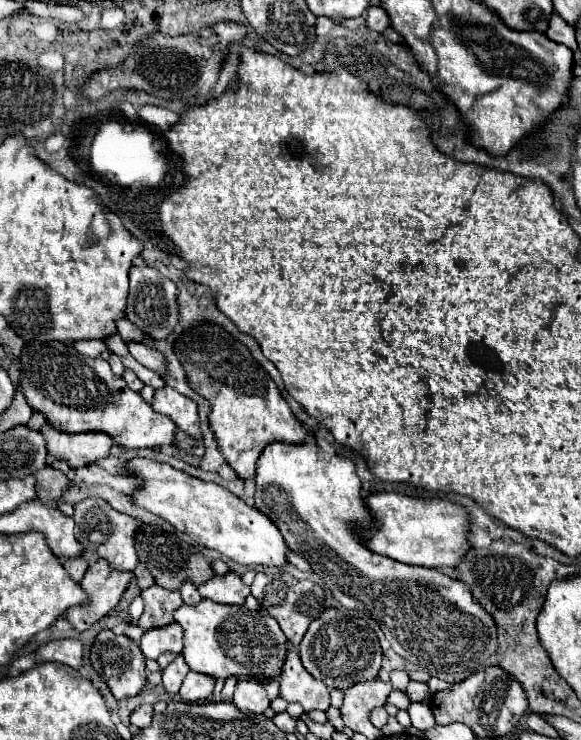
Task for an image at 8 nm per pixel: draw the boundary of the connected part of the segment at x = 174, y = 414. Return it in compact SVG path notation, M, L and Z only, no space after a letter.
M164 386L162 390L156 390L152 408L158 414L170 416L180 430L194 438L202 438L200 430L200 416L198 416L198 404L186 398L184 394L174 392L170 386Z

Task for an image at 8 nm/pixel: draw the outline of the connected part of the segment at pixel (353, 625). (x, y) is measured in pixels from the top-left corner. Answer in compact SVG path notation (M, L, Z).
M336 608L324 610L322 616L310 624L298 650L304 668L314 678L322 680L330 690L334 688L346 690L358 682L368 682L378 678L384 658L378 636L368 626L368 622L362 616L350 616Z

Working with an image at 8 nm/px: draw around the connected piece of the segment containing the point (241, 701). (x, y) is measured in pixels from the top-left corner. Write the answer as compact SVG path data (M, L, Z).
M238 680L232 702L242 712L258 712L258 714L262 714L270 706L270 698L266 696L266 690L254 680Z

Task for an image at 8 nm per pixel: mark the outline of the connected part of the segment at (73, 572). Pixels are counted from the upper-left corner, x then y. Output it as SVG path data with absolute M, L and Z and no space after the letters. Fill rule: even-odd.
M82 556L82 558L64 558L62 560L62 566L66 568L66 572L76 580L76 582L80 582L82 580L82 576L84 576L84 572L86 572L86 568L88 568L88 560Z

